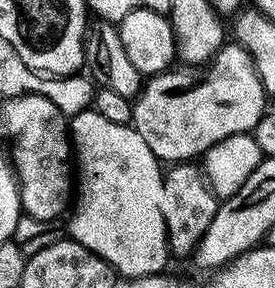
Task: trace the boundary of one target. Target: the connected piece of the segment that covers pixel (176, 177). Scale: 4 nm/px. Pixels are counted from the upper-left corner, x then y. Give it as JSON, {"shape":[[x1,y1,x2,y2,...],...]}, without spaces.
{"shape":[[196,161,179,162,170,165,164,171,163,184,163,220,169,237,169,253,174,259,185,258,196,251,203,240,207,228,211,228,211,220,215,220,215,212,219,199,205,178,204,169]]}

